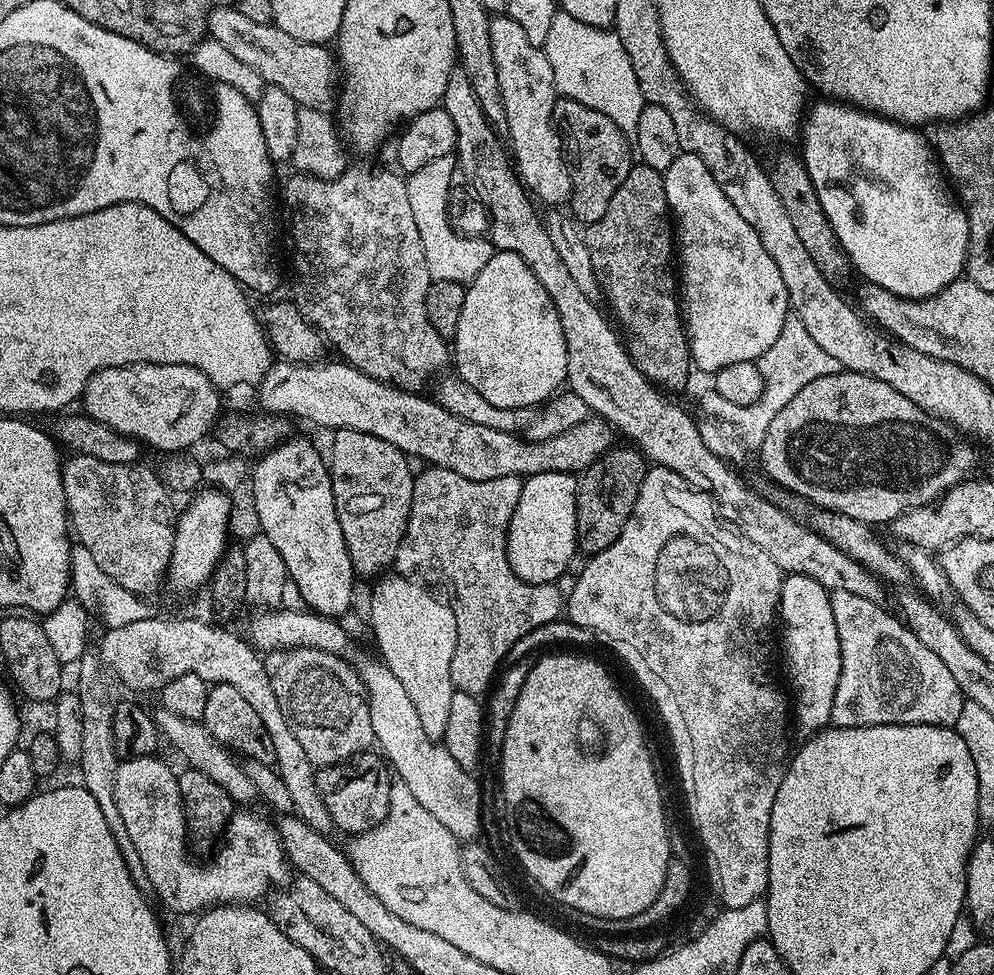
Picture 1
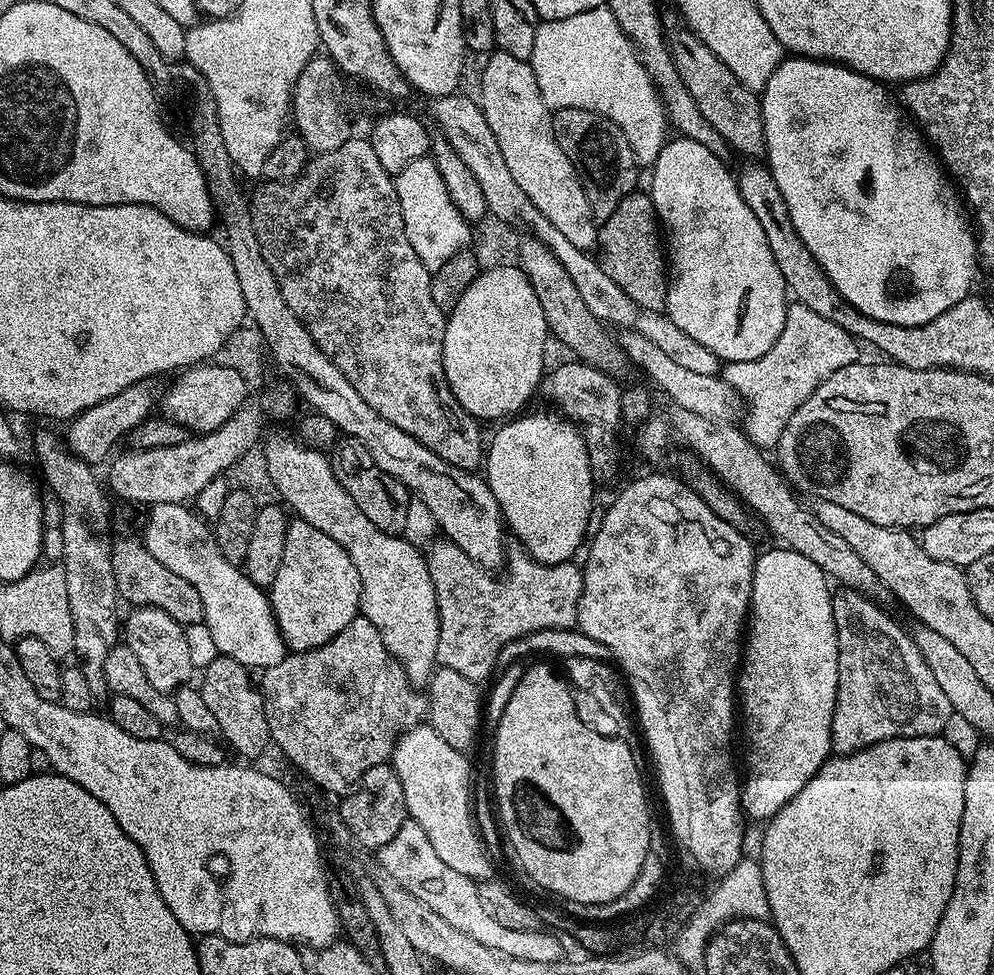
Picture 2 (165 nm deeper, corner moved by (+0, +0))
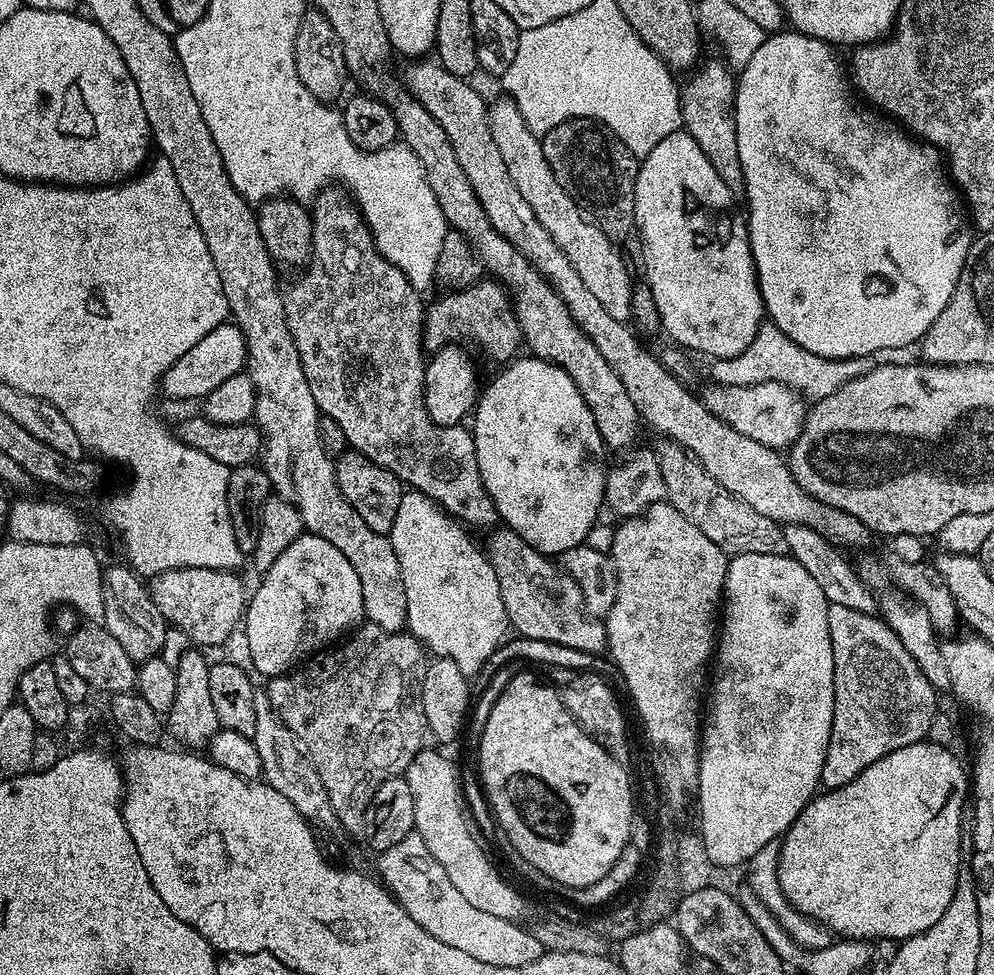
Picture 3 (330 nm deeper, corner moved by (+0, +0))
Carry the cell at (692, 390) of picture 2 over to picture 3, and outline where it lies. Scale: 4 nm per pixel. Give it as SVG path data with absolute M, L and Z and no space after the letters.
M762 382L746 386L713 383L711 387L702 392L704 405L710 410L710 414L738 430L738 434L746 434L746 438L754 438L754 442L762 442L762 446L777 450L791 448L798 434L802 434L806 400L790 386L782 382Z

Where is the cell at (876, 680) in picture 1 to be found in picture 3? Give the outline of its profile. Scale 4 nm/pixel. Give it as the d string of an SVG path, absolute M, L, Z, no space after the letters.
M829 604L826 626L830 626L830 642L834 650L834 718L820 782L825 789L831 790L846 786L846 782L854 782L854 778L858 778L866 766L878 762L878 758L902 750L902 746L921 743L928 735L930 722L936 717L938 692L926 674L918 670L918 662L910 658L898 634L894 634L879 615Z

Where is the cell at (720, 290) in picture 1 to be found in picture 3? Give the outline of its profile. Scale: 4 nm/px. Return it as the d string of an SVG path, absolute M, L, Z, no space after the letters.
M681 130L662 138L662 142L658 142L658 146L654 146L654 150L650 150L650 154L646 154L640 160L640 169L636 175L636 218L638 236L640 232L640 240L644 243L643 279L654 294L654 303L657 304L660 315L660 327L665 333L668 331L676 339L673 341L689 353L701 352L702 355L708 356L707 358L717 360L734 358L742 354L742 350L746 350L746 346L754 342L754 336L758 334L761 324L766 320L764 300L760 296L760 286L756 281L756 267L748 241L748 225L741 209L740 212L736 209L736 200L732 196L735 196L733 189L728 188L726 182L722 182L722 178L718 178L714 166L710 166L710 158L702 154L702 146L698 146L698 142L689 132Z

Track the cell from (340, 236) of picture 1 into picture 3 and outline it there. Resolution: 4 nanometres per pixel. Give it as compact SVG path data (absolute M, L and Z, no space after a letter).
M329 186L320 191L315 200L311 201L310 215L312 218L312 259L308 261L300 274L304 276L298 277L289 288L286 288L284 309L286 310L288 329L294 338L298 358L302 362L302 370L308 379L310 394L314 394L314 402L320 407L323 415L334 418L334 422L338 422L338 426L342 426L342 434L346 434L348 447L351 451L363 452L366 458L370 458L370 462L390 470L390 474L398 477L401 485L420 492L423 496L430 497L434 503L439 504L453 520L461 525L467 526L469 529L488 527L491 529L498 520L496 507L482 482L482 474L478 470L478 454L471 431L460 424L438 426L426 410L426 402L424 401L424 366L426 363L424 314L426 304L425 301L420 301L421 293L408 281L406 274L402 274L402 270L398 270L398 266L391 264L388 257L380 253L379 247L372 240L370 225L364 221L363 216L354 207L351 195L343 187Z

